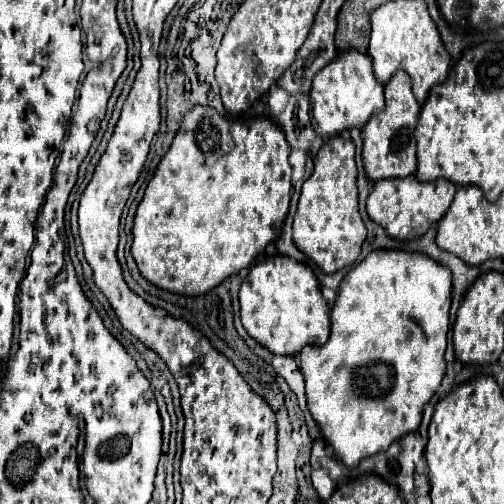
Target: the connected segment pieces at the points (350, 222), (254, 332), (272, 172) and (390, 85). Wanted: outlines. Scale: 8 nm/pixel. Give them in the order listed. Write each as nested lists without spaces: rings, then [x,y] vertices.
[[[339,134],[323,144],[319,156],[315,156],[315,170],[301,188],[293,222],[293,242],[325,274],[333,274],[353,264],[359,258],[361,244],[367,236],[357,206],[357,184],[353,184],[353,178],[357,178],[355,146],[347,134]]]
[[[271,256],[263,262],[255,264],[249,270],[249,276],[241,284],[239,290],[239,302],[241,302],[241,322],[247,334],[257,340],[261,346],[271,350],[273,354],[297,354],[307,344],[325,344],[329,338],[329,306],[325,298],[321,296],[321,288],[317,284],[317,278],[313,270],[289,256]]]
[[[209,106],[187,112],[135,212],[131,254],[143,278],[163,290],[197,296],[249,266],[283,228],[291,200],[289,152],[283,130],[269,118],[229,122]]]
[[[397,72],[385,84],[385,108],[377,116],[371,116],[369,122],[361,130],[363,138],[363,168],[369,180],[381,178],[405,178],[415,174],[417,158],[415,158],[415,126],[421,104],[415,100],[411,92],[411,78],[407,72]]]

